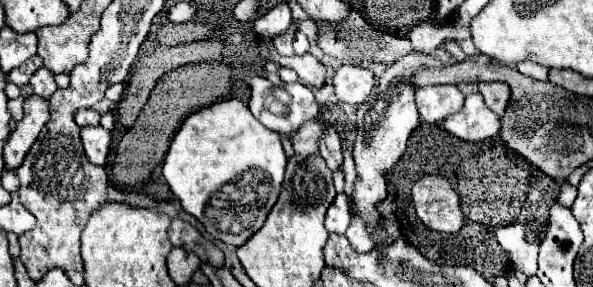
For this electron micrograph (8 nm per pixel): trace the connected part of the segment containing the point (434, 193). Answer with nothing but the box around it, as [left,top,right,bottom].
[411,179,463,233]

